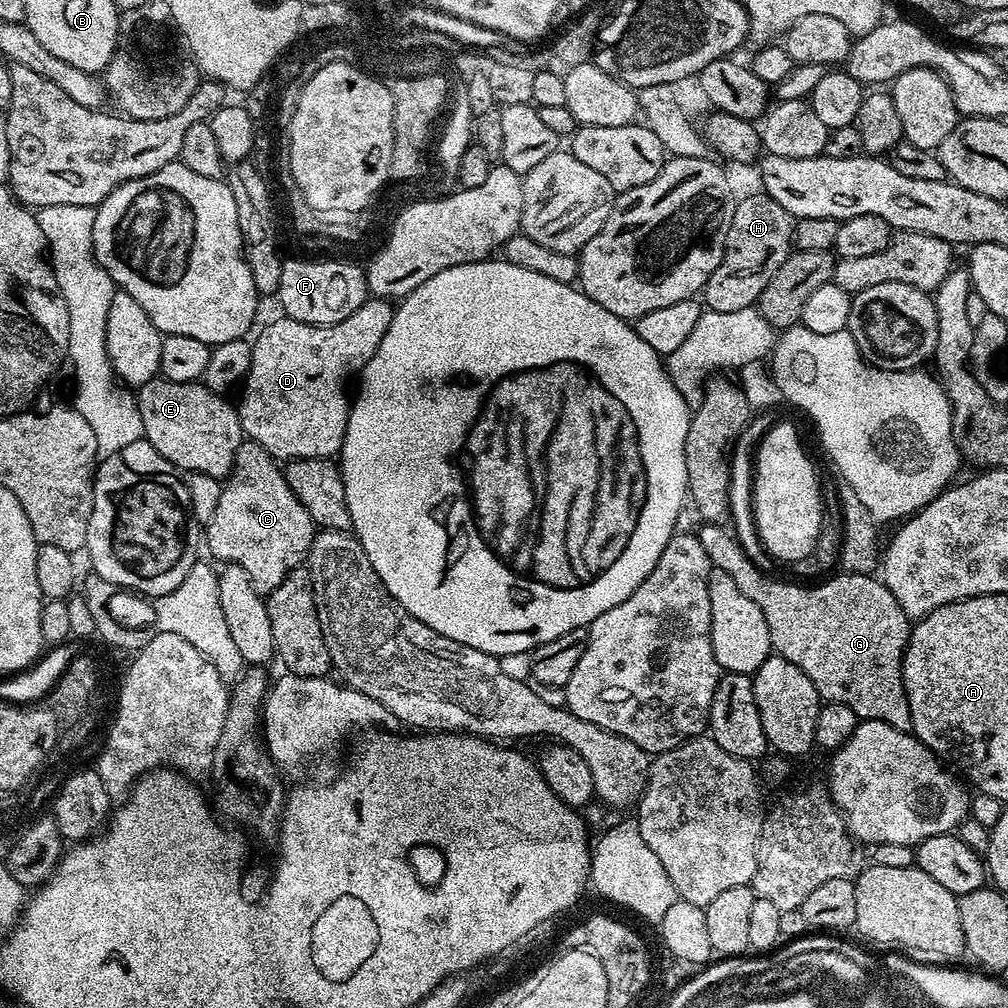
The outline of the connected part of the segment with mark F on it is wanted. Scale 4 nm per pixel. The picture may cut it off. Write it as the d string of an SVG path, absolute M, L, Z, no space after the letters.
M288 260L282 263L282 278L275 295L280 299L280 308L285 317L307 324L337 324L342 318L350 318L358 306L369 299L368 278L363 267L348 260Z

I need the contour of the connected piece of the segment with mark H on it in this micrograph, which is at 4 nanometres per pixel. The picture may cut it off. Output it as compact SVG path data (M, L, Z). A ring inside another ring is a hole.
M757 190L753 196L741 195L736 201L734 218L726 234L722 262L710 274L702 293L702 304L710 312L746 310L759 301L766 282L794 251L794 218L774 198Z

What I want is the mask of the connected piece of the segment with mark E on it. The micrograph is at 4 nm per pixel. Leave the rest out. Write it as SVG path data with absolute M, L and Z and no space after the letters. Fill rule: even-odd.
M163 378L139 385L135 398L138 414L142 414L143 439L148 440L150 446L154 446L154 450L166 458L166 462L184 474L197 472L219 481L230 475L234 466L234 454L238 454L238 446L246 439L240 425L240 413L231 399L214 394L202 382L170 382Z

